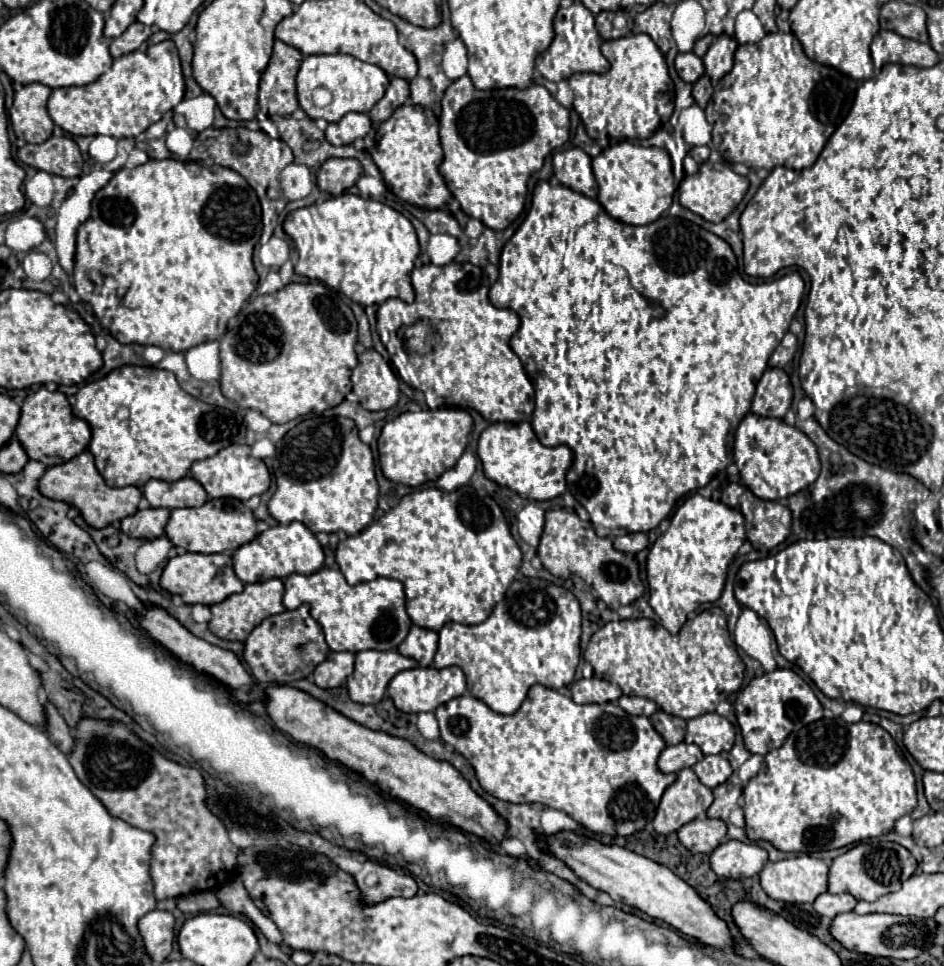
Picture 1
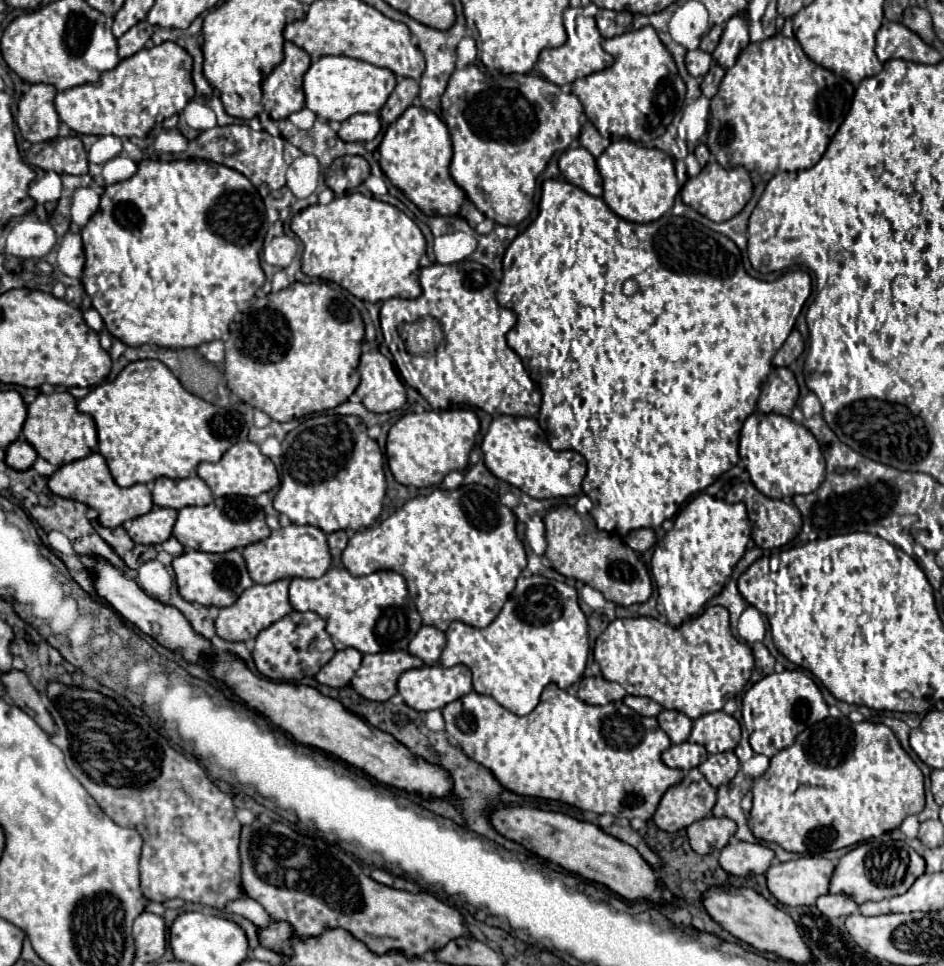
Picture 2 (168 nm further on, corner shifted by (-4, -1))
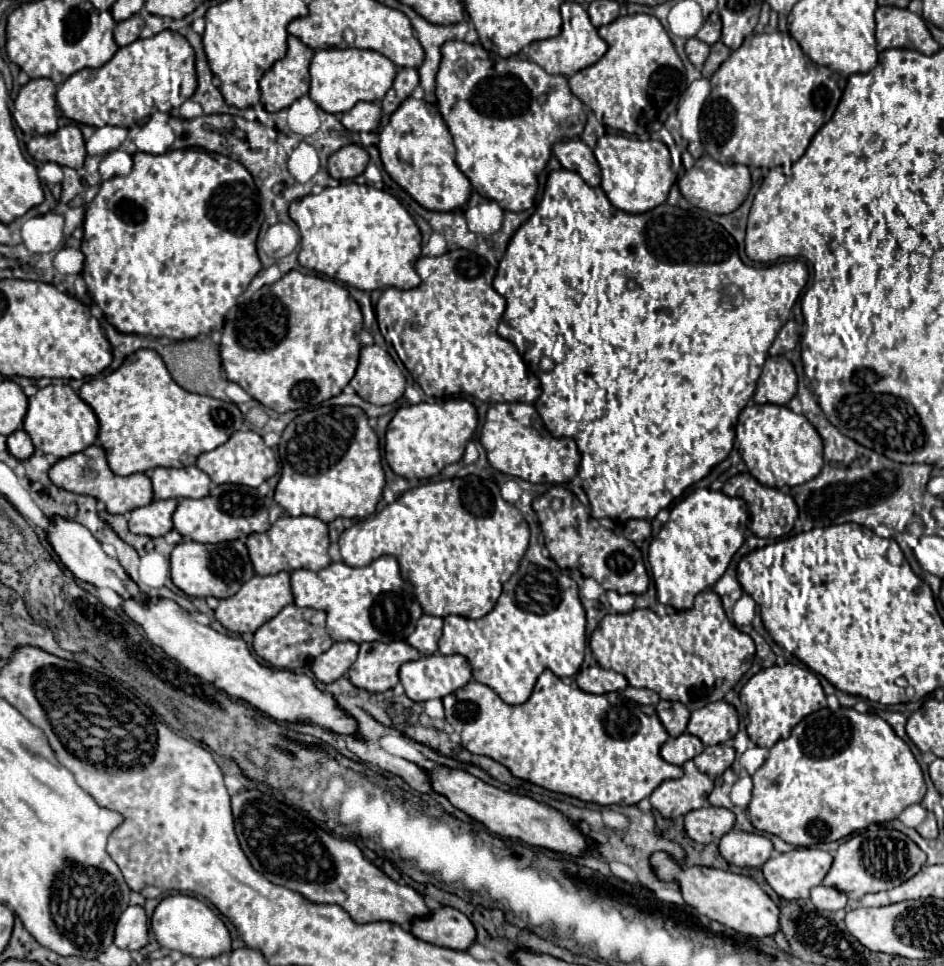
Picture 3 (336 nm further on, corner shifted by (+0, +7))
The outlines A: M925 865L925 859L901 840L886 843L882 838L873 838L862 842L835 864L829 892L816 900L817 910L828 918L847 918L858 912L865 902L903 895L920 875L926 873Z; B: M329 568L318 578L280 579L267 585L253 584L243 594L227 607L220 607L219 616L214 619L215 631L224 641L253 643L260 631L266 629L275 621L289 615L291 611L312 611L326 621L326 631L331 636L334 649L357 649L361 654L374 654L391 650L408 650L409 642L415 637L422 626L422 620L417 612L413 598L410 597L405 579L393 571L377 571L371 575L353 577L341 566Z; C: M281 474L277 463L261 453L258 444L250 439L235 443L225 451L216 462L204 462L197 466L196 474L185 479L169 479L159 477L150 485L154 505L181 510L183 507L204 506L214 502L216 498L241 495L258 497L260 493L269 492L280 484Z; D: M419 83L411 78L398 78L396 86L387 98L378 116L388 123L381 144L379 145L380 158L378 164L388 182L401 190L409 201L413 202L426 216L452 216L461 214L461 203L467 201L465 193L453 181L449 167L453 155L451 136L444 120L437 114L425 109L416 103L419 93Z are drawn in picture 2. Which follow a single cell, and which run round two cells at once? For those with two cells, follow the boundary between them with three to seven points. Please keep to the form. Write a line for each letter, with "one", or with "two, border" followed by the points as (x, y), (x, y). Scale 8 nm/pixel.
A: two, border (828, 892), (837, 893), (841, 891), (850, 896), (859, 905)
B: two, border (290, 580), (287, 595), (288, 601), (294, 609)
C: two, border (195, 474), (206, 484), (215, 498)
D: two, border (415, 103), (412, 103), (389, 124)

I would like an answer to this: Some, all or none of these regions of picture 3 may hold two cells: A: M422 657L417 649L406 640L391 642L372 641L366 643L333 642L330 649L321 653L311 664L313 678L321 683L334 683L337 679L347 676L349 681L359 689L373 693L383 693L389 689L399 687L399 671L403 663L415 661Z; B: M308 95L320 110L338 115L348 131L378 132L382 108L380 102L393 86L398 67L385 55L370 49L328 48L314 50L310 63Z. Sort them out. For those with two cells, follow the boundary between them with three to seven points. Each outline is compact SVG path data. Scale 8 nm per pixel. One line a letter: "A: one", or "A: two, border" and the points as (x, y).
A: two, border (360, 644), (357, 656), (347, 669), (346, 675)
B: two, border (379, 102), (360, 101), (349, 110), (338, 115)

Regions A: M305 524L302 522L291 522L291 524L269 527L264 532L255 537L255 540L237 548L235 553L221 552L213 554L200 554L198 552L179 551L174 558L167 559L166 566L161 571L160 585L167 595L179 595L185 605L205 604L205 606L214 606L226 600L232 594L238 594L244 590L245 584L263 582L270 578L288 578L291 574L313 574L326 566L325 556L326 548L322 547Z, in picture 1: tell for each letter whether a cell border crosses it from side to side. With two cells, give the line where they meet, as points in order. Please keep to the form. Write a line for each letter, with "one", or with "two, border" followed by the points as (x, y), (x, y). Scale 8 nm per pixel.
A: two, border (232, 553), (234, 574), (244, 584)

